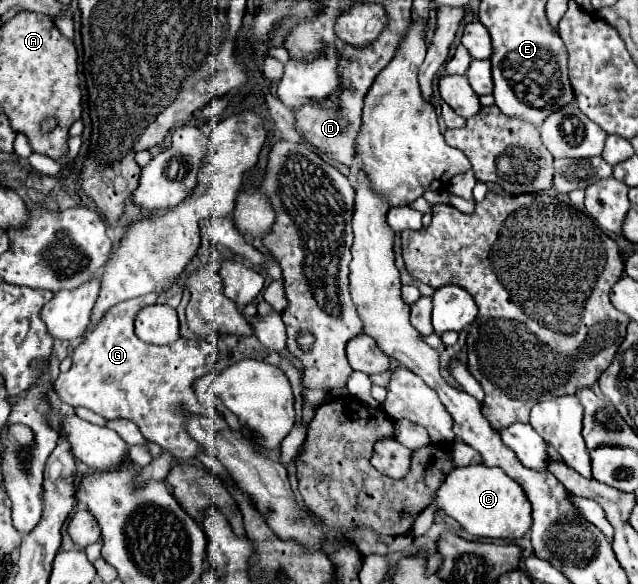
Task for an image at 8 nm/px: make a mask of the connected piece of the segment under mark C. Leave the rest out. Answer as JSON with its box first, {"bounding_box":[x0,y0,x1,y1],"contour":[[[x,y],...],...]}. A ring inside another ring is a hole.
{"bounding_box":[411,466,532,540],"contour":[[[464,466],[448,472],[444,484],[436,492],[436,502],[421,512],[414,521],[411,534],[422,536],[434,522],[436,509],[444,510],[448,516],[460,522],[460,526],[480,538],[498,538],[498,540],[516,540],[522,538],[532,526],[532,508],[524,490],[516,480],[512,480],[500,468],[488,466]]]}

